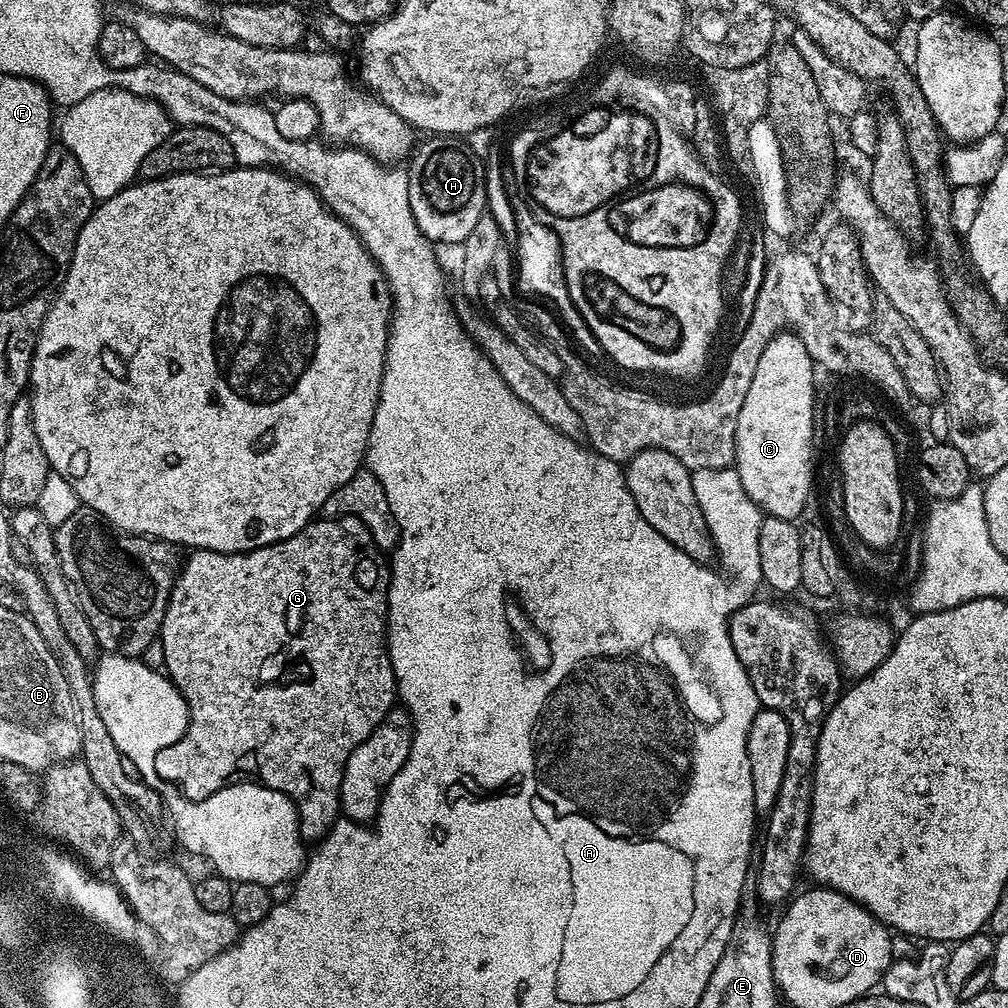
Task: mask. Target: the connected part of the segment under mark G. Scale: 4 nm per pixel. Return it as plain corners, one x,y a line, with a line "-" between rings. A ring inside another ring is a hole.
337,516
335,518
316,518
312,523
308,524
302,530
298,530
298,534
294,534
290,538
286,538
277,544
270,546
262,546
255,548
249,552
211,552
205,548
197,548
191,553
193,556
183,561
182,567
176,577
176,585
172,587
172,593
168,599
166,606
166,614
164,621
160,627
158,637
158,648
164,651
163,671
169,680
175,684
176,689
184,695
184,701
188,703
189,722
188,729
184,731
184,737
176,744
171,744
166,750
158,750
158,754
154,758
154,766
156,767
156,775
162,781
169,780
172,784
180,784
180,788
184,791
185,801
199,802
207,796
212,796
218,790
227,788
229,784
241,783
242,778
257,784
265,784
268,788
273,788
279,792
285,792
291,800
296,801
296,807
302,817
302,836
305,841
319,842
319,840
328,833
329,828
336,823
338,813
340,812
340,787
342,786
342,774
344,773
344,762
350,758
350,754
356,749
366,737
374,730
374,726
378,726
378,722
382,722
382,718
397,703
396,695
396,679
394,678
394,670
392,669
392,660
388,656
388,645
386,643
386,621
388,618
388,577
390,575
390,564
386,559
385,553
376,547
374,538
370,538
370,530
366,530
366,526
362,526
362,522
356,516

